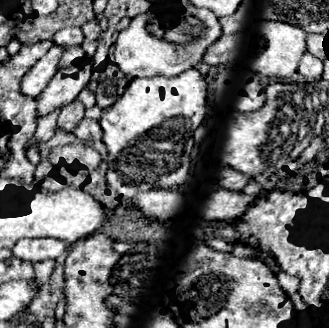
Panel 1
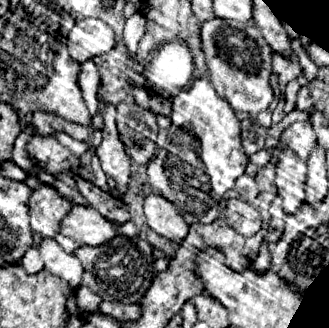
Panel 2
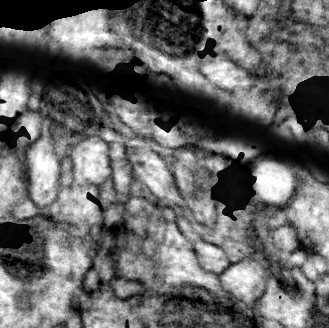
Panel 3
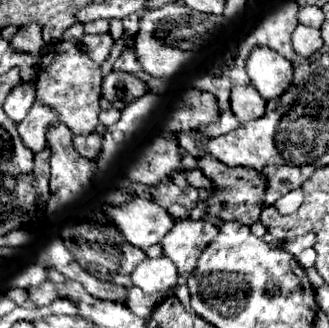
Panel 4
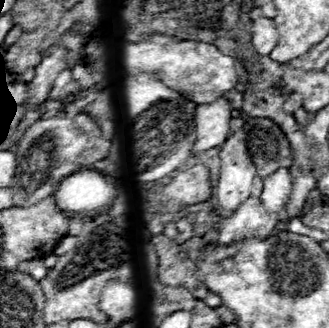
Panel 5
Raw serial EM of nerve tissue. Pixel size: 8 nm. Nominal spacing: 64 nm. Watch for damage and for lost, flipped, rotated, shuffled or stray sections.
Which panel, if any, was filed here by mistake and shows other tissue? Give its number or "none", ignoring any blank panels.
none

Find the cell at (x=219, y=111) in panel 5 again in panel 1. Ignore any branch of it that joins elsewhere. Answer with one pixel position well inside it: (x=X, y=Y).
(x=160, y=205)

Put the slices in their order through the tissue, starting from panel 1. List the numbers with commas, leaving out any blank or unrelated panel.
1, 2, 3, 4, 5

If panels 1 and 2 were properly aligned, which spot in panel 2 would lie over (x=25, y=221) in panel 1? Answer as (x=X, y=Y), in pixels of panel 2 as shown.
(x=233, y=292)

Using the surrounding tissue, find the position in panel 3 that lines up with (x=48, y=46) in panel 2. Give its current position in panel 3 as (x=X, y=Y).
(x=221, y=306)

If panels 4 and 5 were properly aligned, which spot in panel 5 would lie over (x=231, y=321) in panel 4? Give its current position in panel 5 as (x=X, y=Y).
(x=321, y=282)

